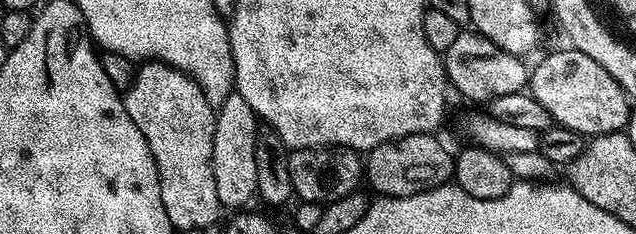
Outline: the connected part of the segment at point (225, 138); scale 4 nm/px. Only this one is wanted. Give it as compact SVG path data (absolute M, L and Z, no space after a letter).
M233 91L218 107L212 166L221 208L230 208L231 211L245 208L245 204L257 196L257 143L260 140L258 127L260 128L259 117L240 93Z

